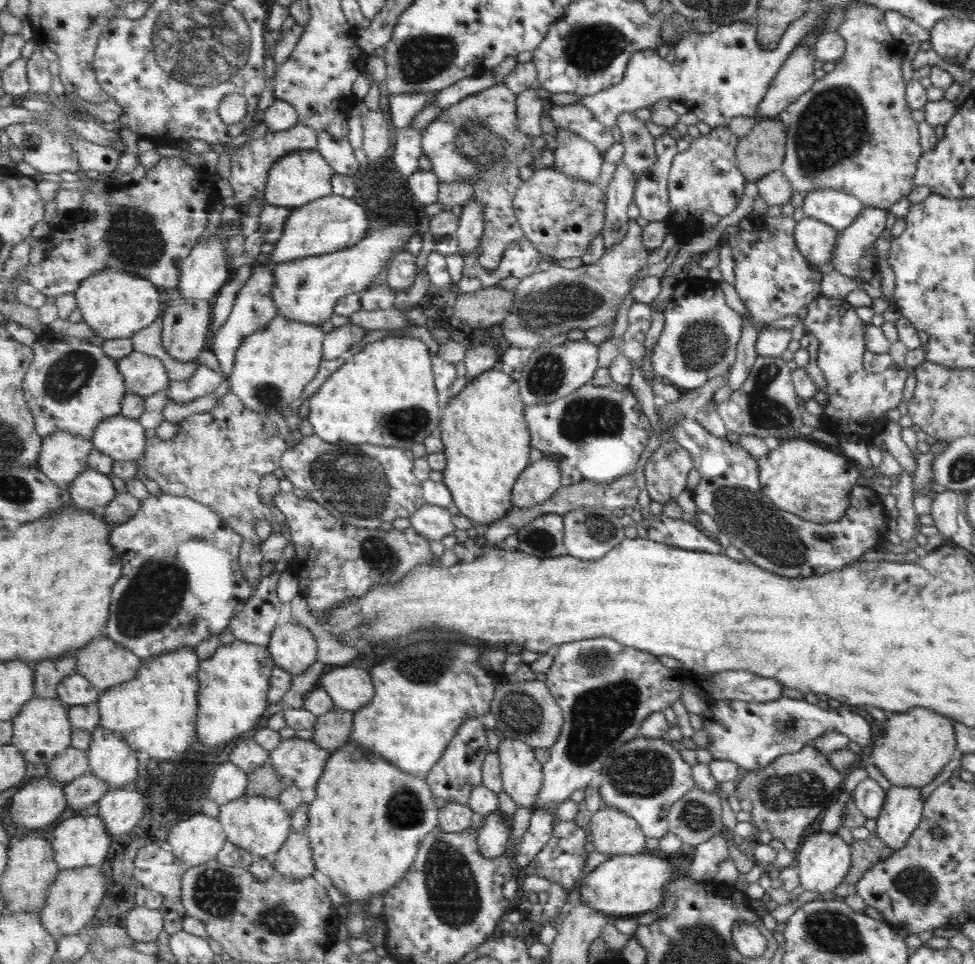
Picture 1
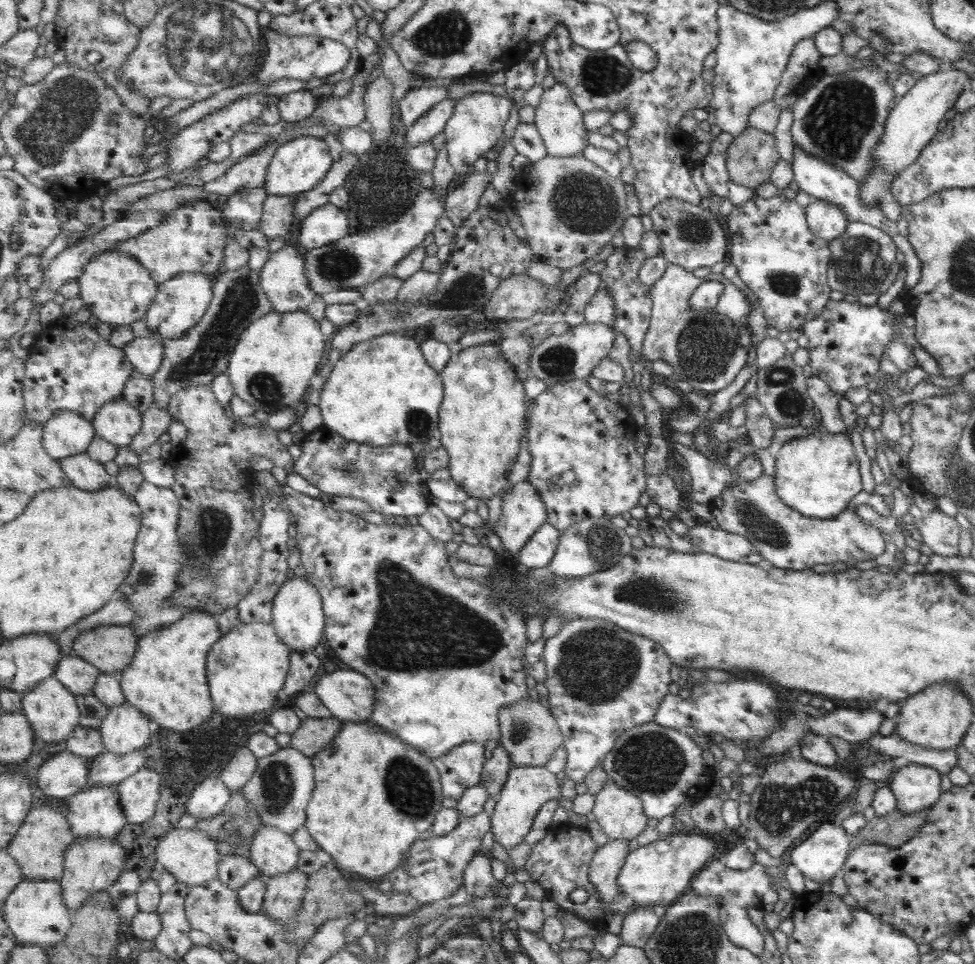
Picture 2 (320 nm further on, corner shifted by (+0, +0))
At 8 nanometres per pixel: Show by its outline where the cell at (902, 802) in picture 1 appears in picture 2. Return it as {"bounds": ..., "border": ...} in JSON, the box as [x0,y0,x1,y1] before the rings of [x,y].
{"bounds":[889,763,940,814],"border":[[[908,763],[897,769],[897,772],[891,776],[889,788],[896,800],[896,808],[905,814],[913,814],[920,810],[927,810],[939,797],[940,779],[939,774],[934,768],[921,764]]]}

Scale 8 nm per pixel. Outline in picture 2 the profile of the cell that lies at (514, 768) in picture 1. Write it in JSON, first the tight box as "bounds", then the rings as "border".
{"bounds":[492,766,563,851],"border":[[[537,766],[517,767],[510,770],[507,784],[498,796],[492,814],[493,840],[500,842],[507,851],[524,842],[531,832],[535,817],[541,807],[549,800],[563,800],[561,796],[561,775],[549,772],[547,768]]]}

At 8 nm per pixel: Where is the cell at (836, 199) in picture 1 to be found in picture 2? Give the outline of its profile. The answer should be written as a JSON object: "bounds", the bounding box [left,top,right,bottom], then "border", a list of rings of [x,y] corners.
{"bounds":[790,144,921,289],"border":[[[794,144],[792,148],[792,160],[790,162],[792,168],[792,180],[796,182],[798,188],[807,193],[811,200],[821,199],[822,201],[834,204],[840,208],[848,218],[848,222],[859,221],[870,224],[879,228],[883,233],[891,238],[893,245],[899,249],[904,257],[905,263],[905,280],[904,287],[906,289],[913,288],[917,284],[921,276],[921,264],[915,256],[915,251],[910,249],[905,236],[900,236],[896,230],[895,222],[888,220],[877,206],[865,206],[860,202],[859,184],[851,178],[845,171],[839,167],[827,164],[823,159],[815,158]]]}

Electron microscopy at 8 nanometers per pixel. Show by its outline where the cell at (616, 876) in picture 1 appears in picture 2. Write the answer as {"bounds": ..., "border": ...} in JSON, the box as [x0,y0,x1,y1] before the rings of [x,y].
{"bounds":[618,829,717,906],"border":[[[696,829],[688,833],[673,832],[666,838],[660,838],[629,852],[618,878],[619,886],[633,906],[669,906],[689,890],[693,879],[702,869],[701,866],[710,862],[707,858],[713,856],[715,846],[717,844],[711,842],[711,838],[705,838],[705,834]]]}

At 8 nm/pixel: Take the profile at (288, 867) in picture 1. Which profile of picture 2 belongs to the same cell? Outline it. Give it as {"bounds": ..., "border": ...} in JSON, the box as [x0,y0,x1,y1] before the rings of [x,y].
{"bounds":[264,870,310,926],"border":[[[299,870],[267,879],[264,910],[269,916],[279,918],[284,926],[294,924],[294,916],[300,912],[310,877]]]}

